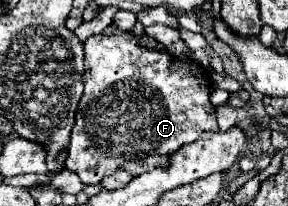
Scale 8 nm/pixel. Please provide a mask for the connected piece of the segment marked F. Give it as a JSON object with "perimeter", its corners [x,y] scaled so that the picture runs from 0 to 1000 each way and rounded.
{"perimeter":[[[469,121],[455,160],[372,131],[344,180],[309,180],[295,199],[295,451],[274,490],[274,549],[260,568],[240,752],[226,811],[274,850],[288,898],[337,898],[358,859],[399,840],[434,782],[476,782],[517,752],[594,752],[622,714],[670,694],[705,636],[753,636],[747,529],[726,490],[733,413],[712,364],[712,335],[691,325],[670,286],[622,296],[580,248],[538,257],[490,228],[476,199],[497,170],[497,121]]]}

